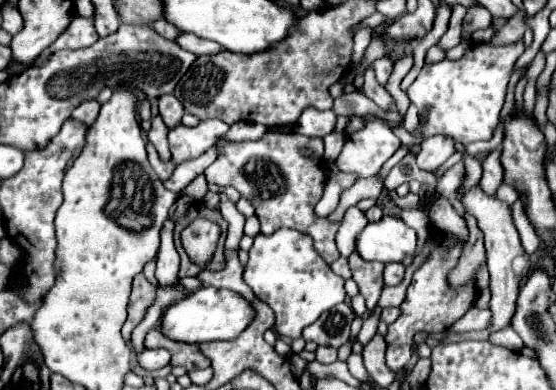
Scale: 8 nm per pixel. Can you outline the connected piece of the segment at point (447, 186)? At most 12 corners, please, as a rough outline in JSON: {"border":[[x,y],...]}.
{"border":[[461,160],[448,169],[436,185],[462,217],[465,209],[456,198],[465,166]]}

